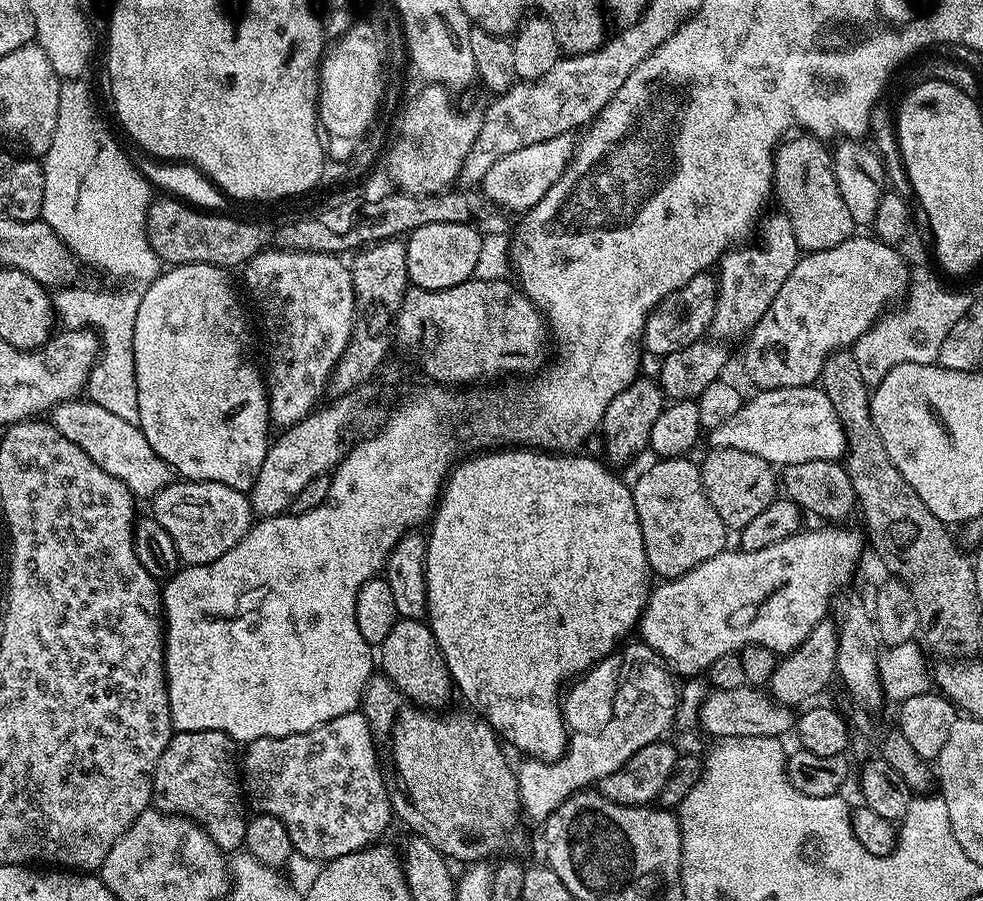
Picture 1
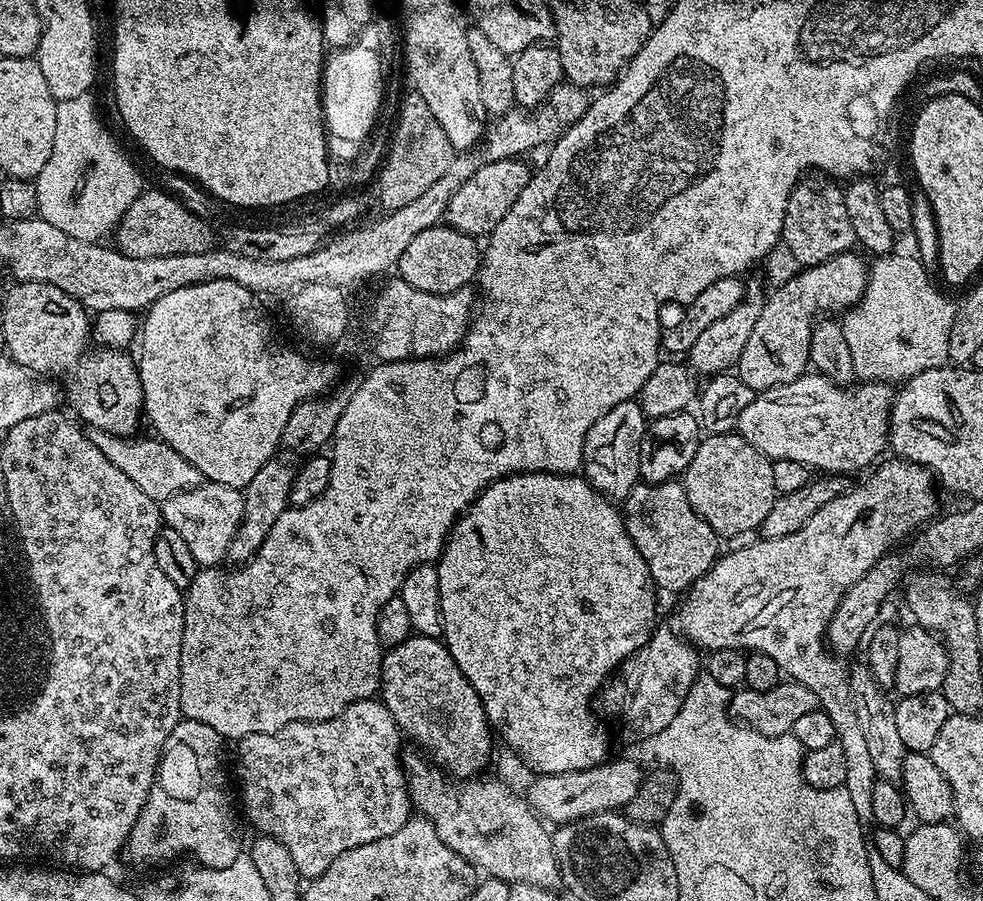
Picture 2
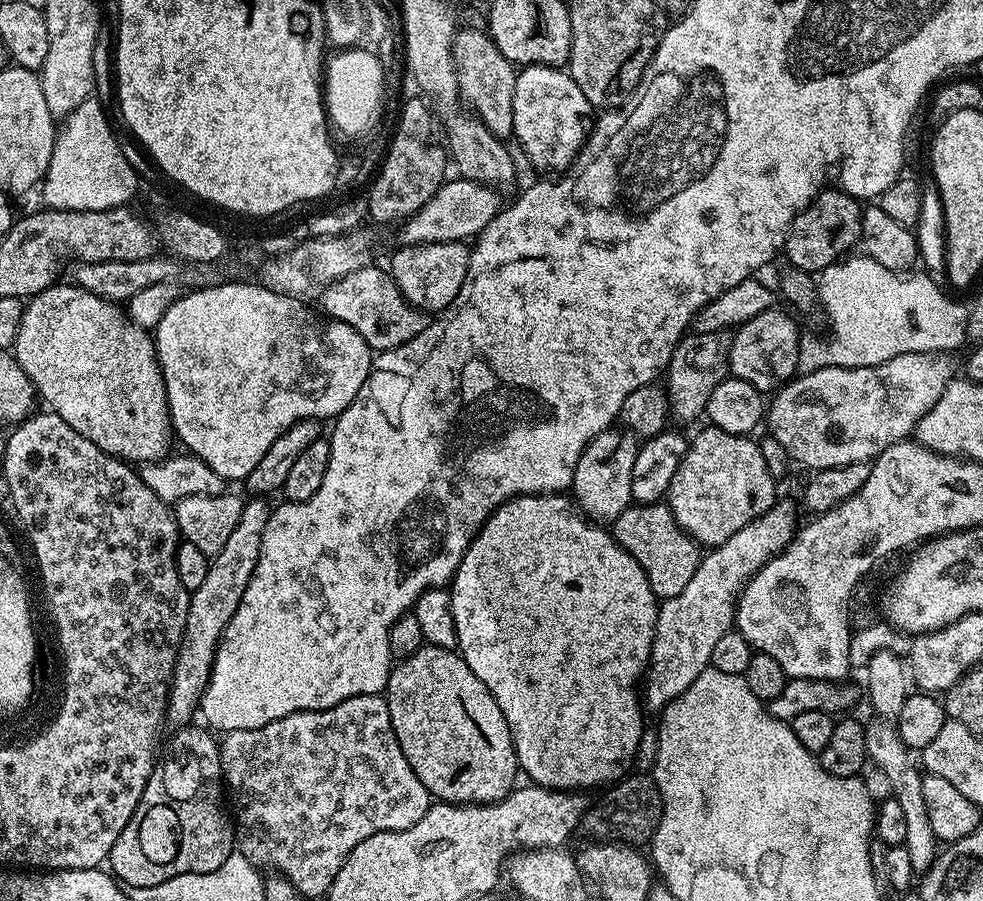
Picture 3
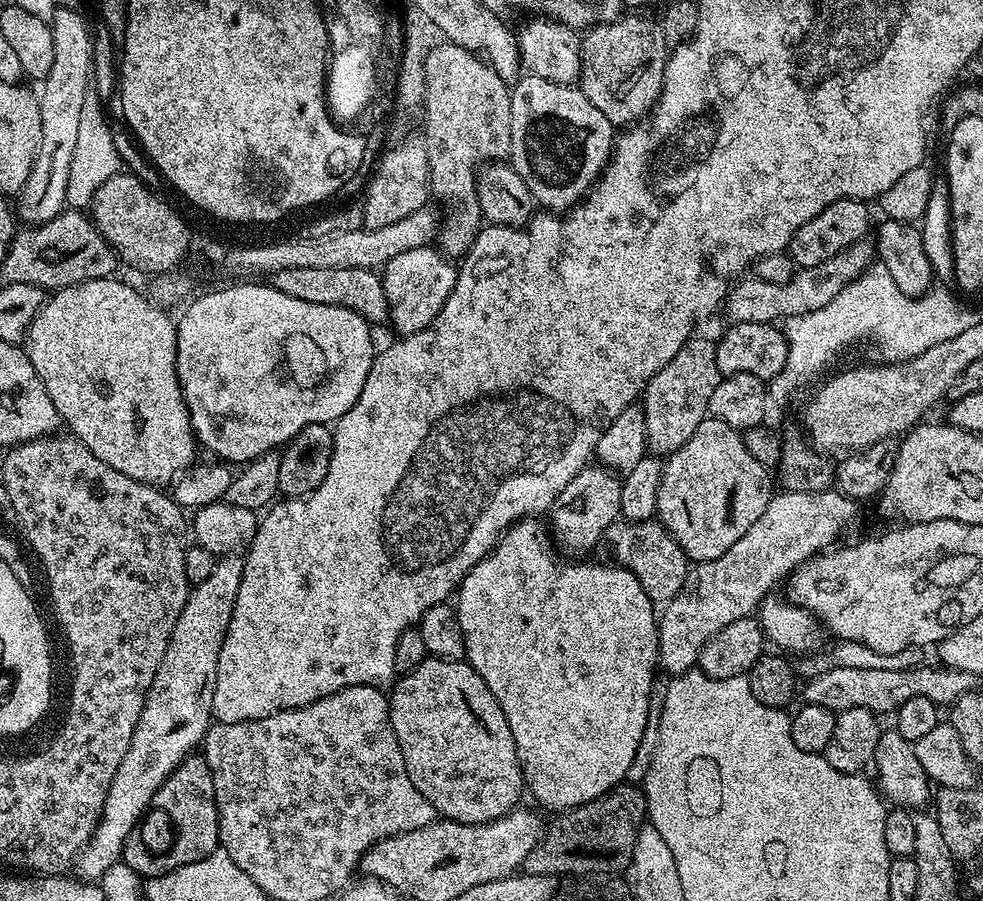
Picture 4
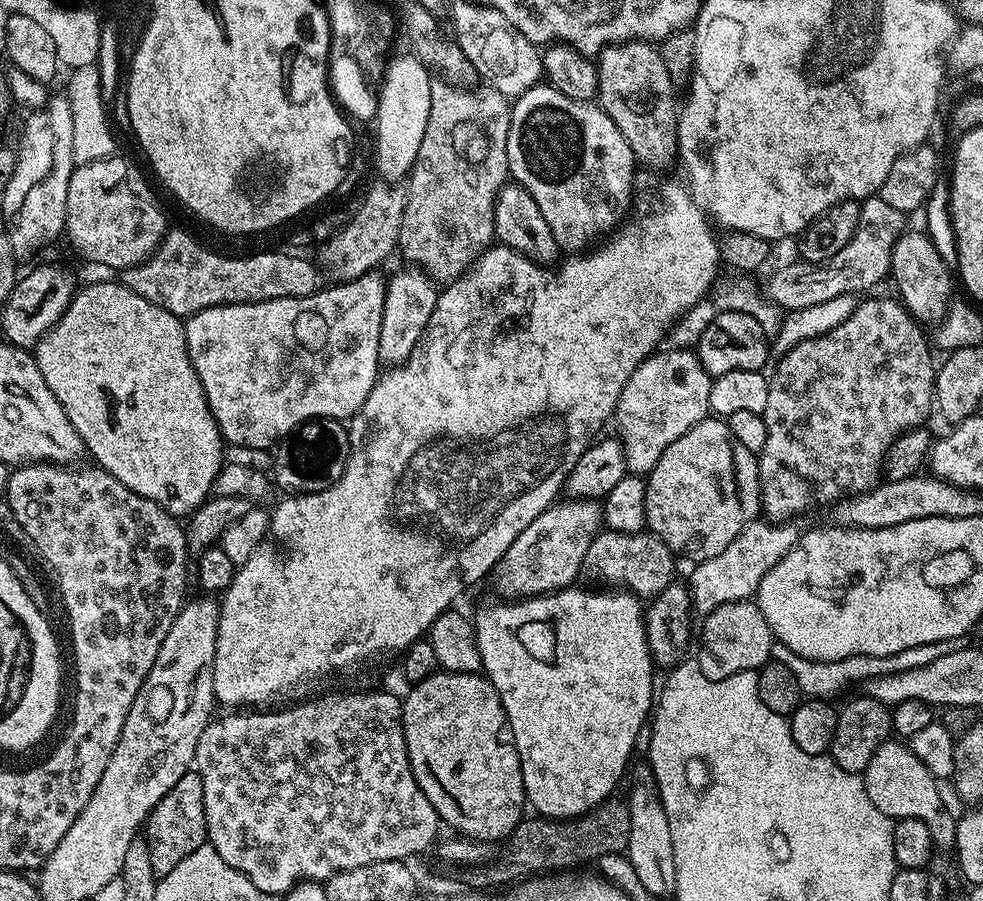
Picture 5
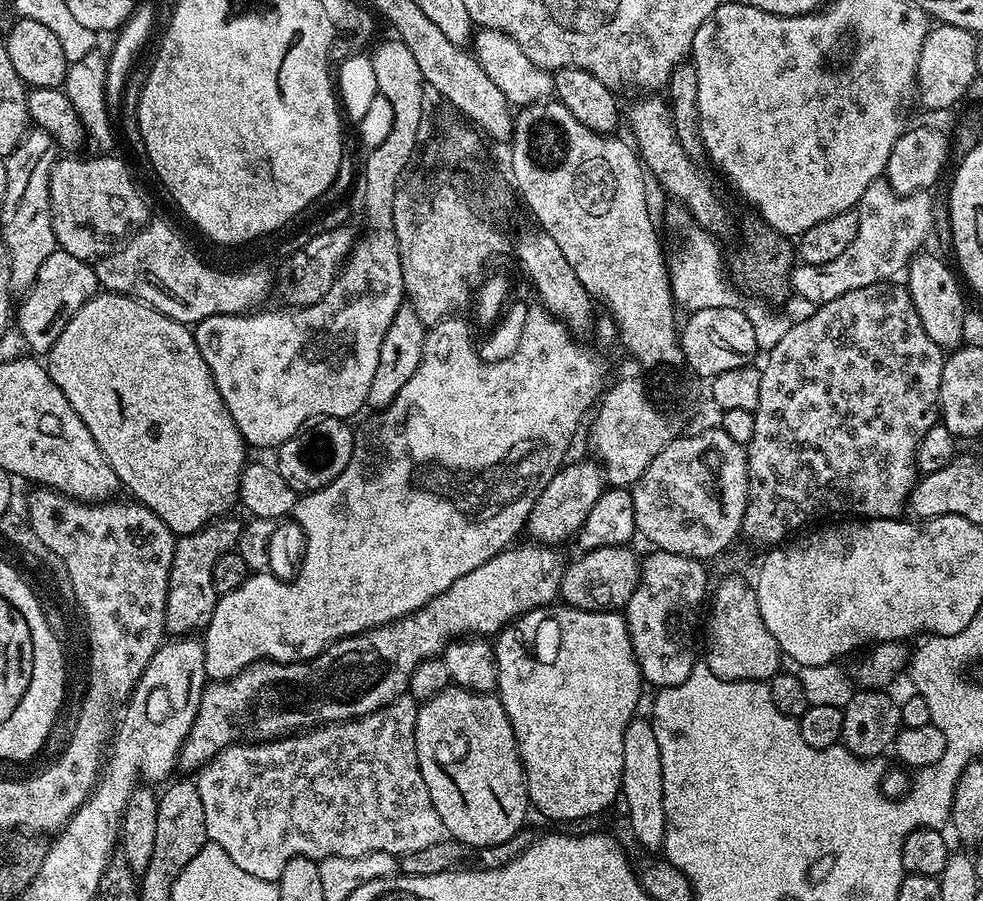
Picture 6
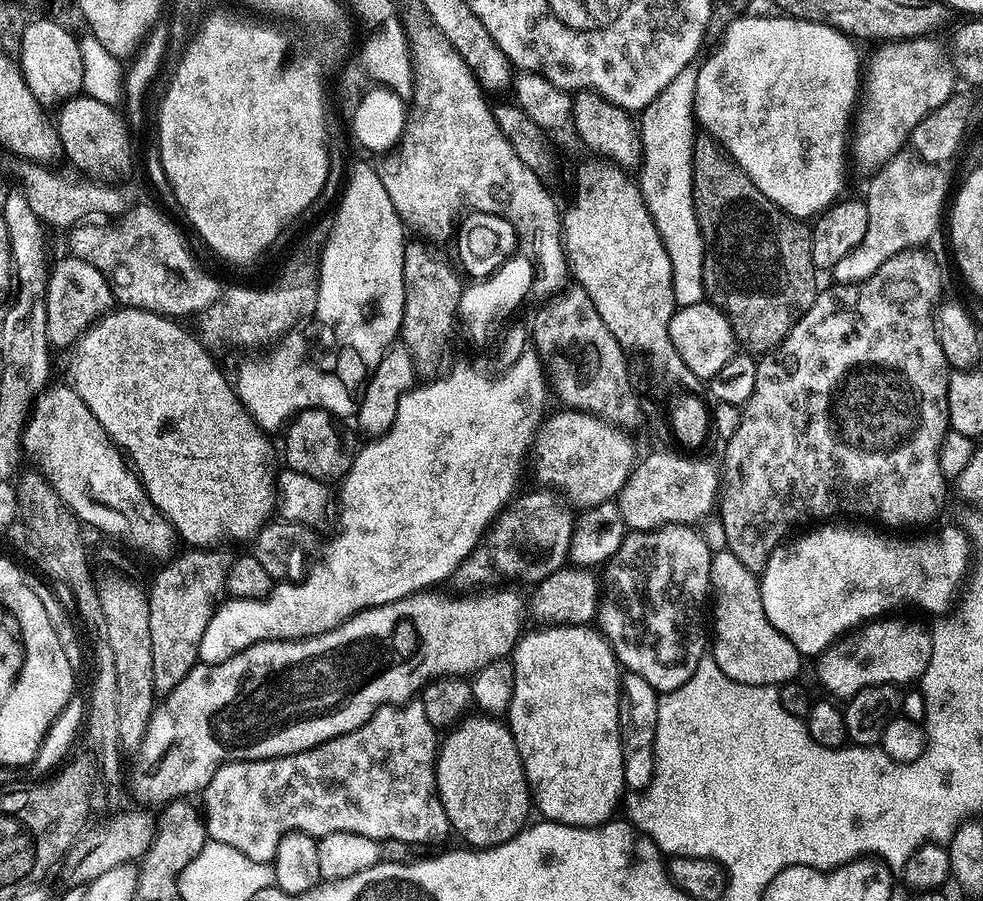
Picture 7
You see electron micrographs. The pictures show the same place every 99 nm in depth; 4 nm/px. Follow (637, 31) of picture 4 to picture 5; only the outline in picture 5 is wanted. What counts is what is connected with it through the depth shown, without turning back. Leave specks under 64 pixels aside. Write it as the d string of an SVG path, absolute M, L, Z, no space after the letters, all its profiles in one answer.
M625 40L622 44L609 44L608 47L600 51L598 59L595 61L596 77L598 78L598 86L596 87L596 100L598 101L601 110L614 122L614 126L618 126L618 130L622 130L622 138L626 138L626 142L630 142L630 150L636 155L637 161L645 169L648 170L664 170L660 168L673 167L674 161L677 159L676 154L676 118L678 115L678 100L672 97L674 85L670 74L666 70L665 64L660 57L659 47L655 43L647 40Z

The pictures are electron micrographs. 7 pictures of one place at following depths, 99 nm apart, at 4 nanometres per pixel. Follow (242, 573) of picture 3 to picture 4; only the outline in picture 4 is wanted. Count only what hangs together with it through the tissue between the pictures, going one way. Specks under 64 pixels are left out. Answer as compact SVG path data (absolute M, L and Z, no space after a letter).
M243 555L221 556L217 559L210 578L189 591L186 606L182 606L182 614L178 614L178 622L174 622L174 634L170 634L166 654L162 654L162 666L158 666L158 674L154 674L154 682L142 706L138 726L134 728L134 738L130 740L130 750L126 750L126 758L122 760L122 766L118 768L118 774L114 776L114 782L110 784L110 790L106 794L106 802L100 812L100 823L74 861L75 875L81 881L100 882L103 875L121 859L124 843L136 831L162 782L166 782L168 775L201 747L204 735L208 733L214 720L212 703L218 678L218 654L222 650L222 642L234 614L234 602L238 602L238 586L242 582L243 569Z

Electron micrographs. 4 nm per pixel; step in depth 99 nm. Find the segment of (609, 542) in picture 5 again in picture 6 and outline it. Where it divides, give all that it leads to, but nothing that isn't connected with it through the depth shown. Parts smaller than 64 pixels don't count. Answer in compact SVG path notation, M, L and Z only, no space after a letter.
M604 546L593 552L580 554L577 560L567 561L562 574L562 586L560 587L559 599L570 608L578 610L590 610L591 612L614 612L627 609L630 598L640 581L641 557L632 553L633 549L628 546Z

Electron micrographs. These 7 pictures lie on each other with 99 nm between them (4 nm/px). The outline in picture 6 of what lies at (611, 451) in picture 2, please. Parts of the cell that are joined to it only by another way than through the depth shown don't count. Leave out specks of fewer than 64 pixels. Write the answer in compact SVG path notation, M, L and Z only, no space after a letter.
M527 543L521 548L509 546L494 558L490 558L490 562L482 562L478 570L462 574L462 578L458 578L454 586L450 586L426 606L401 620L359 632L357 636L335 640L325 652L309 660L296 660L293 664L252 664L228 680L209 683L200 699L194 726L185 738L184 745L180 747L179 767L199 770L223 748L229 748L232 744L241 741L279 740L281 736L311 730L321 724L339 724L341 720L356 720L359 716L384 708L392 700L408 692L410 674L414 674L414 670L423 660L437 659L443 653L444 647L453 640L495 637L507 624L511 624L525 612L555 605L566 567L565 557L560 557L556 553L559 551L547 544Z

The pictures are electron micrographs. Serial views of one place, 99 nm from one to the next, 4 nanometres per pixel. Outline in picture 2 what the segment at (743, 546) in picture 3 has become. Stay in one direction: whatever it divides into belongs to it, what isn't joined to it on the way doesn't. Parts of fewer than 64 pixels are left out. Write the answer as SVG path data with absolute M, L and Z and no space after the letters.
M657 627L637 656L626 658L610 677L612 704L620 711L620 724L636 740L651 741L674 719L682 698L702 672L702 656L679 631Z

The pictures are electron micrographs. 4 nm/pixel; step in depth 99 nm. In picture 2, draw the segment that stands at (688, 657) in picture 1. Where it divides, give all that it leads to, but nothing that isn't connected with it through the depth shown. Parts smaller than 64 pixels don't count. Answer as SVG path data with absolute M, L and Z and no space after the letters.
M899 458L891 459L877 463L871 473L873 476L865 484L860 484L857 488L849 487L838 498L834 498L834 502L826 502L826 506L822 506L822 510L818 510L818 514L814 514L814 518L810 518L810 522L806 522L802 530L794 530L794 534L786 534L786 538L756 538L753 544L748 544L745 548L725 551L717 559L715 566L683 593L681 600L684 601L676 616L680 623L680 635L693 645L704 650L739 648L753 653L760 652L772 658L789 681L814 690L820 711L827 714L830 723L834 725L835 743L842 746L846 757L846 782L843 788L850 794L850 802L854 802L854 814L858 814L858 822L862 826L873 823L874 810L870 807L870 794L878 777L858 723L858 713L854 710L854 694L850 694L849 665L839 655L833 654L826 643L828 623L830 618L834 618L834 610L838 610L838 602L842 602L846 590L850 590L850 586L854 586L858 578L862 578L862 574L866 574L866 570L874 566L874 562L888 553L895 545L892 543L903 536L911 537L938 512L937 485L932 473L920 464Z

